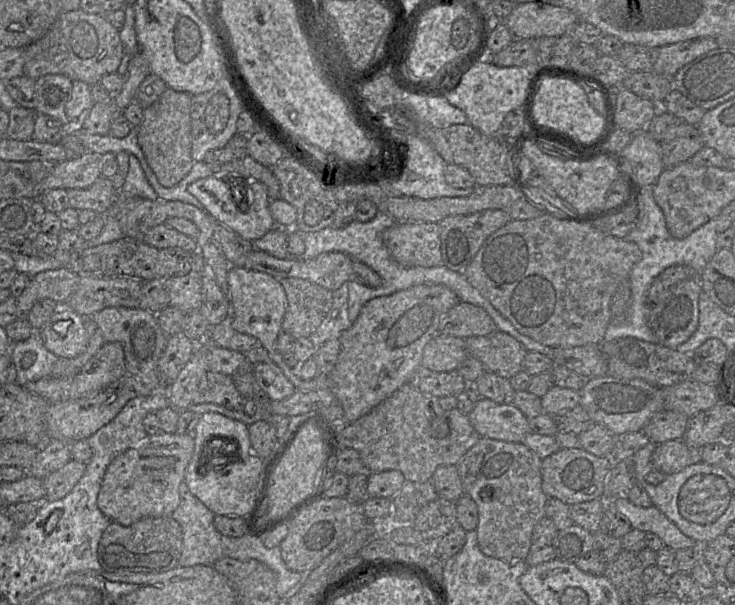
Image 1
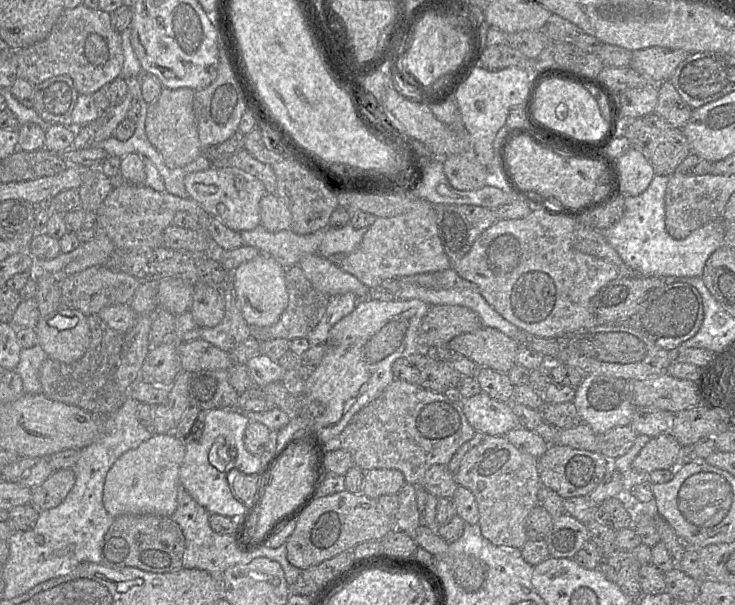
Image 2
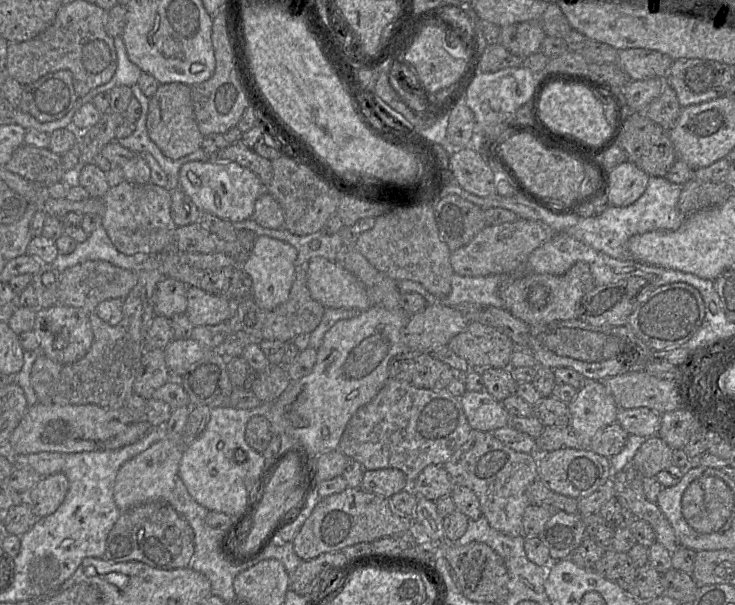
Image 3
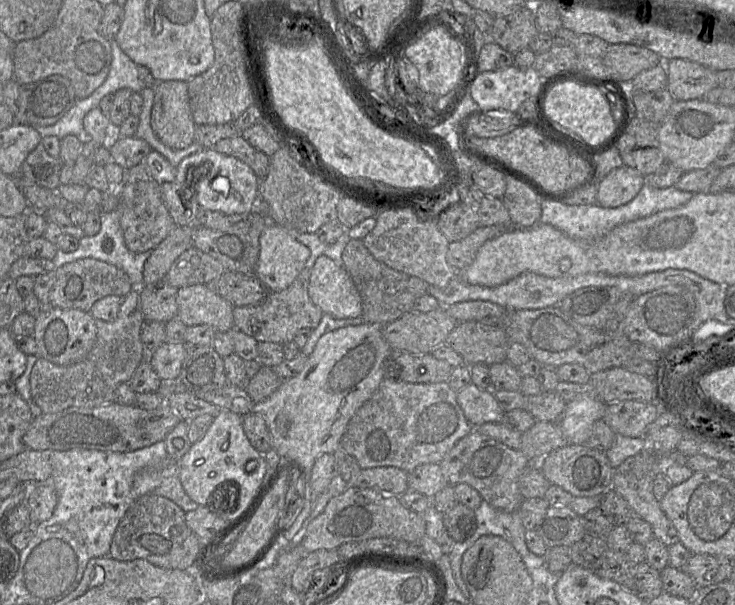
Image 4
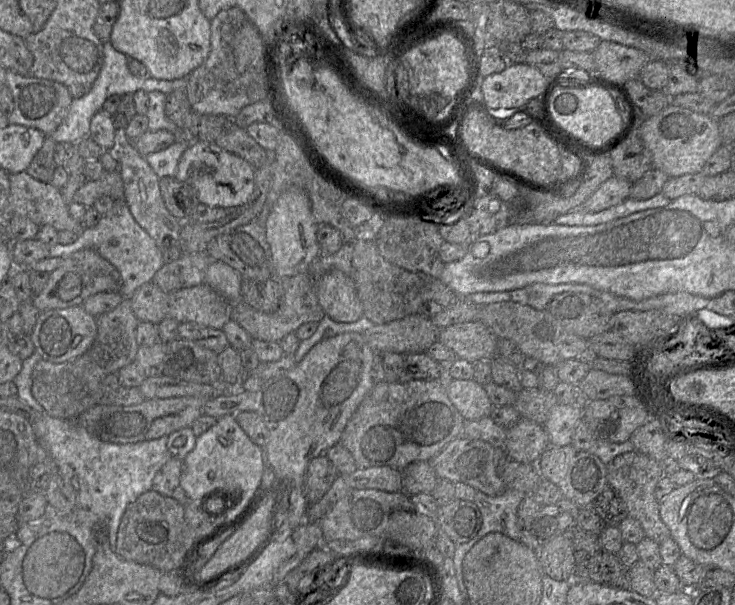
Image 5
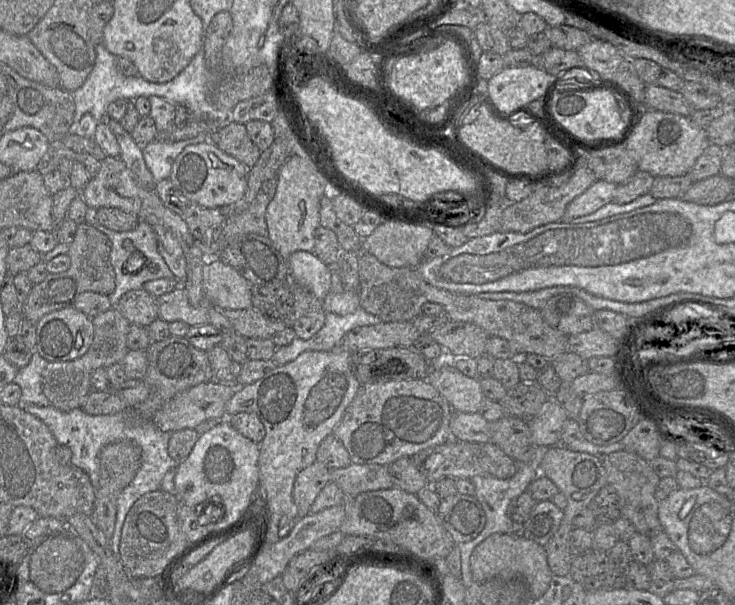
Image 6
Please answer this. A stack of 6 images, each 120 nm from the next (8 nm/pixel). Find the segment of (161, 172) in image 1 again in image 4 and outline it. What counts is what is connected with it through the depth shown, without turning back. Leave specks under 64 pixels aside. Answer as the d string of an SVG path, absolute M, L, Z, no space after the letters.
M158 82L151 113L151 127L159 140L172 149L183 149L195 141L196 124L190 109L188 83Z

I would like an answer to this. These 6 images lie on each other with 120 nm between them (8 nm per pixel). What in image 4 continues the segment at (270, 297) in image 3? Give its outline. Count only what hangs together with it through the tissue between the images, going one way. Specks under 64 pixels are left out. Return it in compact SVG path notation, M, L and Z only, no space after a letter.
M266 214L265 220L267 225L259 239L260 251L255 276L268 292L278 292L289 287L303 270L310 256L310 250L296 239L295 233L291 229L270 222L270 215Z

